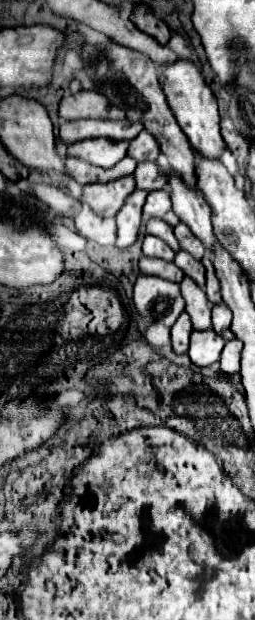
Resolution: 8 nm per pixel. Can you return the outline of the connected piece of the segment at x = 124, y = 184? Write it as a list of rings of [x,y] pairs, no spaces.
[[[133,175],[121,177],[111,183],[91,183],[83,187],[83,203],[87,203],[97,215],[115,215],[125,197],[135,189]]]

